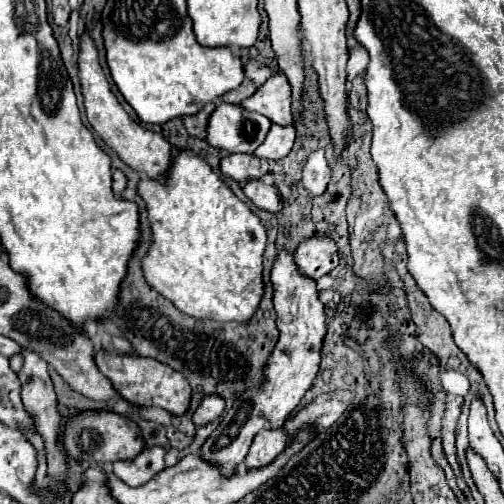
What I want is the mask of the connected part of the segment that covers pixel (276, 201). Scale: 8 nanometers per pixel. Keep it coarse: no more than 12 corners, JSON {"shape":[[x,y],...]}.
{"shape":[[252,180],[242,190],[258,208],[282,210],[280,194],[268,180]]}

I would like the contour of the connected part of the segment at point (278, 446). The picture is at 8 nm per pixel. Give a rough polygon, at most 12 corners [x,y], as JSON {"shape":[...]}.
{"shape":[[284,428],[258,432],[244,466],[262,468],[286,448]]}

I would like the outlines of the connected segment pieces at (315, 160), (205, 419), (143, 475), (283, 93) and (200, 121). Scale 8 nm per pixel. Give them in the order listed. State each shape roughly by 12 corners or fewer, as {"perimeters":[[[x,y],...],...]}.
{"perimeters":[[[324,150],[308,156],[302,184],[312,196],[326,190],[332,170]],[[208,394],[194,410],[192,420],[204,426],[224,412],[224,400]],[[144,448],[134,460],[114,462],[128,486],[142,486],[164,466],[166,450]],[[270,76],[242,106],[290,126],[290,82]],[[210,102],[198,114],[184,116],[190,136],[206,138],[208,118],[216,106]]]}

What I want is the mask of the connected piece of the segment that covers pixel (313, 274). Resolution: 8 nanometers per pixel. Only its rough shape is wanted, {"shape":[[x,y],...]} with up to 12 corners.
{"shape":[[304,240],[294,262],[300,274],[318,280],[338,266],[334,240]]}

